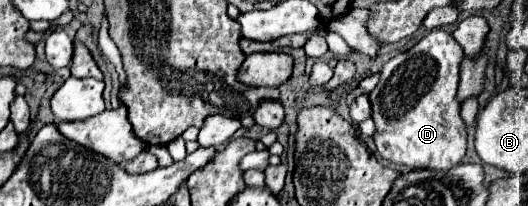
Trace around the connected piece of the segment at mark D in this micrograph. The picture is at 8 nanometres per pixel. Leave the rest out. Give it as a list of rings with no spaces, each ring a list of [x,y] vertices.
[[[432,30],[414,48],[396,54],[382,66],[380,80],[370,92],[370,104],[376,126],[374,142],[384,160],[422,170],[450,170],[462,162],[466,154],[466,124],[460,116],[460,102],[456,96],[460,82],[460,62],[462,46],[458,46],[454,36],[444,30]]]

